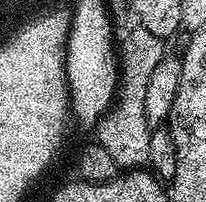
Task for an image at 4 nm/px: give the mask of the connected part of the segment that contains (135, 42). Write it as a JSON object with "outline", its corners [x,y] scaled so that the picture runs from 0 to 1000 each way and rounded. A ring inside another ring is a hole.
{"outline":[[[689,134],[650,158],[573,238],[578,421],[534,535],[490,574],[456,644],[471,708],[529,748],[568,827],[680,832],[714,817],[728,762],[733,629],[709,584],[709,460],[738,356],[801,282],[801,203]],[[738,257],[738,297],[718,297]]]}

